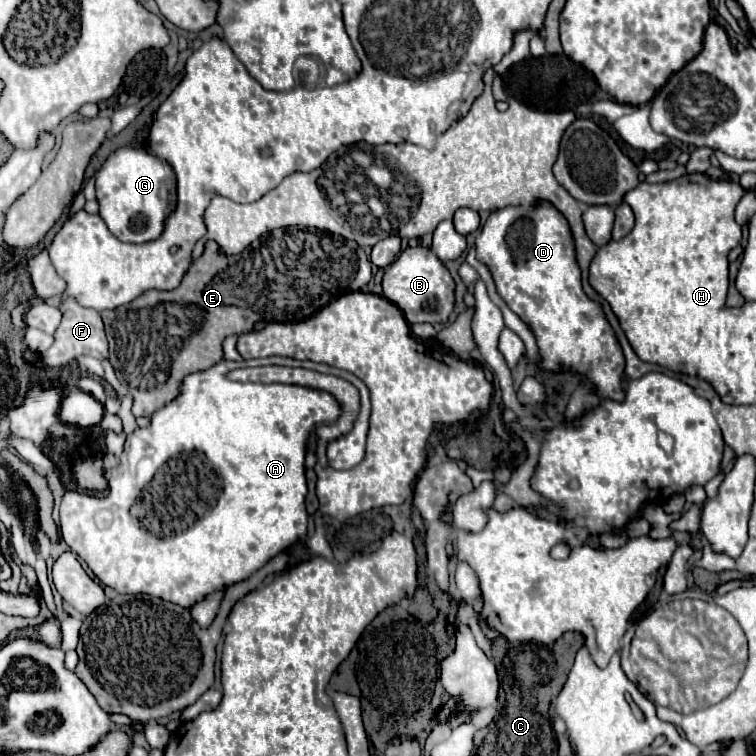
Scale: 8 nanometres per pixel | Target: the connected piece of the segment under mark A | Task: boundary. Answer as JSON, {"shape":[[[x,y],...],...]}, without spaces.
{"shape":[[[227,361],[213,365],[207,371],[191,373],[185,377],[181,393],[177,399],[167,403],[161,411],[157,411],[151,417],[151,427],[143,431],[151,431],[151,449],[153,455],[149,461],[145,461],[145,479],[133,479],[133,475],[127,471],[127,467],[117,469],[105,469],[107,481],[109,481],[109,495],[107,497],[91,497],[77,491],[67,491],[63,495],[63,501],[59,505],[59,521],[61,521],[61,535],[63,541],[69,545],[71,551],[75,551],[95,573],[95,577],[115,589],[123,595],[137,595],[147,593],[151,597],[159,597],[165,601],[171,601],[183,609],[191,609],[193,605],[201,603],[205,597],[209,597],[215,591],[227,589],[229,585],[235,585],[239,581],[245,581],[255,571],[259,571],[269,559],[297,543],[301,537],[305,537],[308,528],[308,513],[305,499],[308,493],[305,477],[305,455],[309,433],[315,429],[315,425],[331,425],[335,417],[339,417],[339,405],[335,405],[335,397],[331,393],[319,393],[319,389],[303,389],[301,385],[283,385],[283,383],[237,383],[229,381],[225,377],[227,373]]]}

